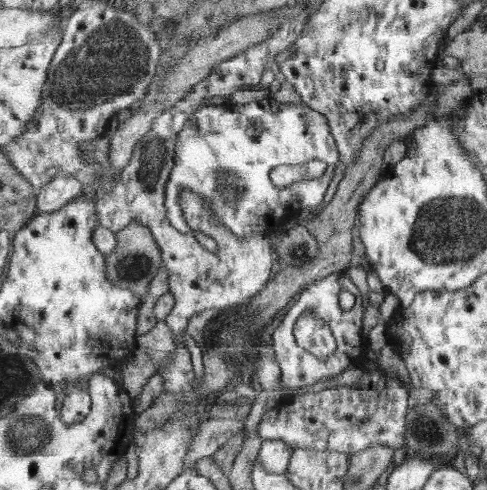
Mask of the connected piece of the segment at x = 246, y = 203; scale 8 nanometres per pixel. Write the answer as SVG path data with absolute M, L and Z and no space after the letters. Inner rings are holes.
M273 95L268 99L245 104L203 105L189 120L177 140L177 152L170 180L167 182L166 208L168 218L181 234L193 235L183 207L181 207L181 192L195 192L209 200L213 218L217 224L228 228L227 234L235 234L237 238L249 238L255 232L272 233L279 220L287 220L287 212L303 212L304 208L317 208L325 200L329 184L333 182L335 170L340 164L340 151L330 120L318 110L311 108L304 101L285 104L279 102ZM311 160L321 160L327 164L321 178L299 180L286 188L279 188L275 180L269 178L275 168L281 164L307 164Z

